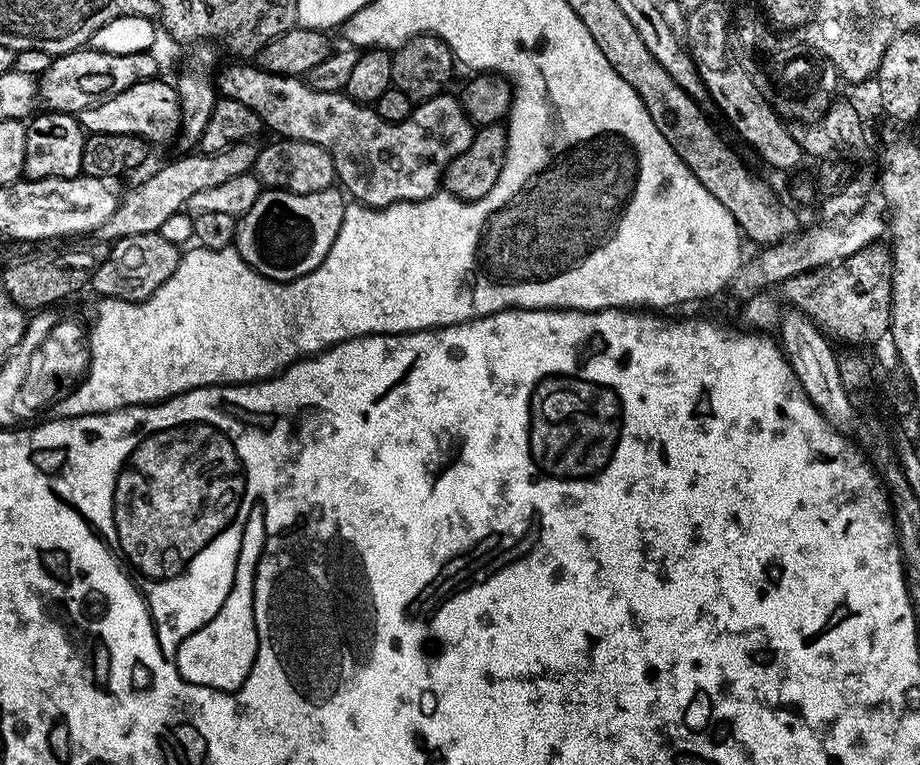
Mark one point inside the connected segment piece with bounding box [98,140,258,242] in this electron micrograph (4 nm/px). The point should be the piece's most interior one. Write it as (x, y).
(142, 210)

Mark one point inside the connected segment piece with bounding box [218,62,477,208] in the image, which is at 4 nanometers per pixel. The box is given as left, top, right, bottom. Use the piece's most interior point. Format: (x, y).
(380, 163)

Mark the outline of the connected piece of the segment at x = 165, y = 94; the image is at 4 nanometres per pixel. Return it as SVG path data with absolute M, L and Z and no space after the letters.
M163 79L147 80L130 86L122 94L109 100L103 100L92 108L84 108L78 113L81 128L85 133L130 134L147 140L149 145L175 141L182 131L180 103L175 87L171 83L163 84Z

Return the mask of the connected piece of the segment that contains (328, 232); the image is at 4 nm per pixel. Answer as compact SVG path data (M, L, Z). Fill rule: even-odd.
M336 186L318 190L314 194L294 194L281 188L261 191L258 202L254 202L254 206L250 206L250 210L246 210L246 214L239 217L234 247L240 257L258 274L271 280L296 280L317 268L322 258L326 258L330 246L334 246L334 238L342 226L345 203L345 193Z

